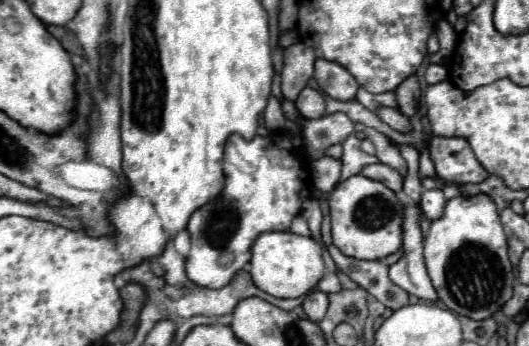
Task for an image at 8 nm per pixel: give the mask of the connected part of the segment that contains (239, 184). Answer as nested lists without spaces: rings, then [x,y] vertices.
[[[231,135],[225,143],[223,171],[227,173],[227,191],[223,189],[211,203],[197,209],[187,225],[191,253],[187,257],[187,277],[207,289],[225,287],[251,257],[251,245],[265,231],[289,231],[303,199],[311,195],[311,177],[291,155],[293,143],[267,135],[251,141]]]

